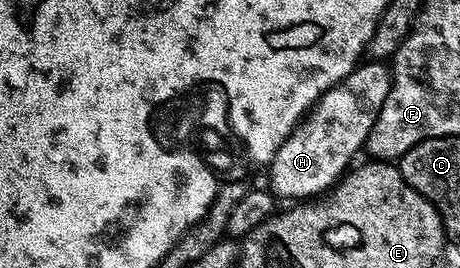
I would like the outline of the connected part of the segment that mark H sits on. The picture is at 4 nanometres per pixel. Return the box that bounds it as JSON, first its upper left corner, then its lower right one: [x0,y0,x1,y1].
[268,60,393,200]

